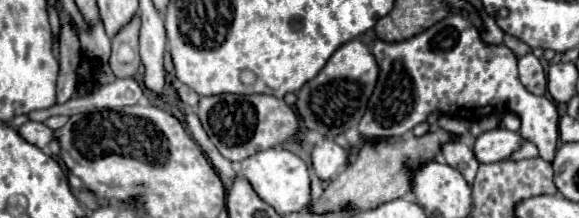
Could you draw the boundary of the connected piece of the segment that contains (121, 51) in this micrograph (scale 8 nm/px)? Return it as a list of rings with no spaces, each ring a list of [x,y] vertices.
[[[134,16],[128,26],[124,26],[114,38],[112,38],[112,56],[110,56],[110,68],[118,78],[134,76],[140,62],[138,56],[138,30],[140,30],[140,16]]]

